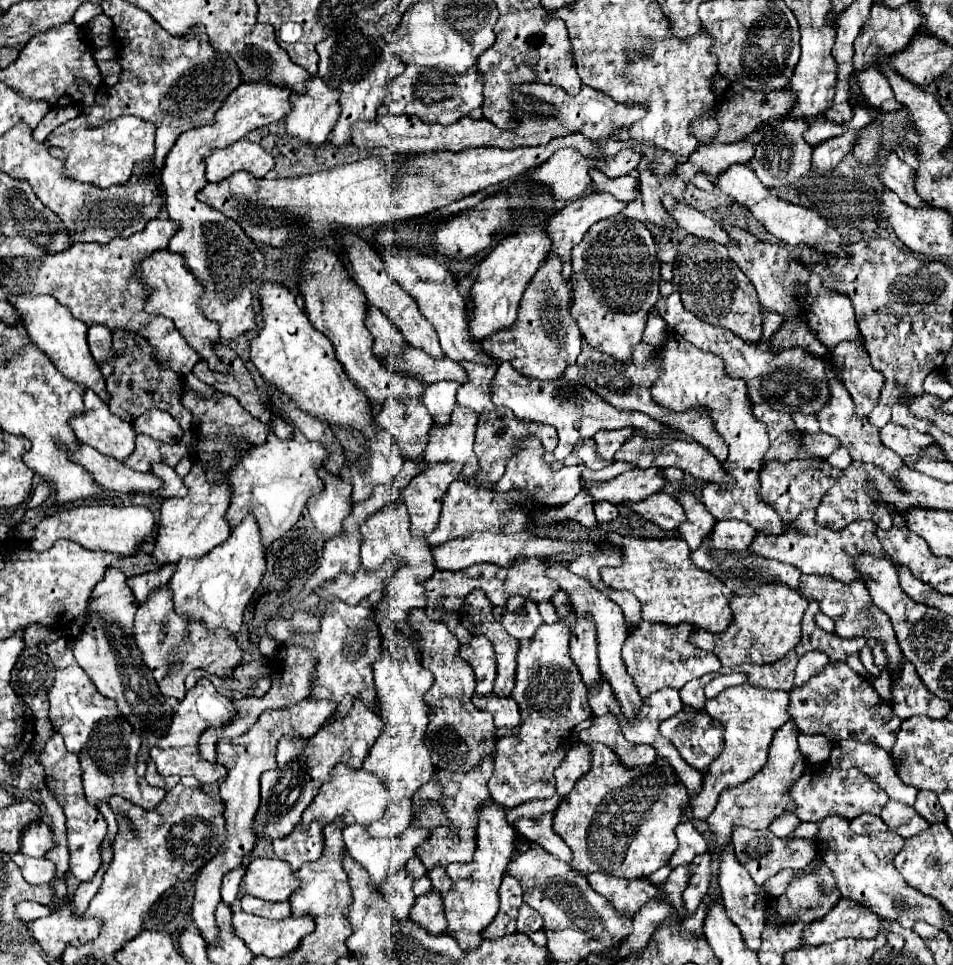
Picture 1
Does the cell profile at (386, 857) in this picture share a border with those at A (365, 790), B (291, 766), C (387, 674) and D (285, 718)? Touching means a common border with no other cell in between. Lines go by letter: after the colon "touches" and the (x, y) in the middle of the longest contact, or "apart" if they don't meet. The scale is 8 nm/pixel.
A: touches (356, 823)
B: apart
C: touches (388, 837)
D: apart

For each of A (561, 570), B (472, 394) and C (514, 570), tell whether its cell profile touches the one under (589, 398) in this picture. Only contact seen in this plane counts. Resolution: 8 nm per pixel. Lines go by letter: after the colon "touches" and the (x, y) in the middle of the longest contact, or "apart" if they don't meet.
A: apart
B: touches (491, 388)
C: apart

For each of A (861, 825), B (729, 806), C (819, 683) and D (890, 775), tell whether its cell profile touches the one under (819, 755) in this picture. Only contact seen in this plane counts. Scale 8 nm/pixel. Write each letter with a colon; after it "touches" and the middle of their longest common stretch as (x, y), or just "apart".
A: apart
B: touches (799, 749)
C: touches (819, 734)
D: touches (829, 753)

